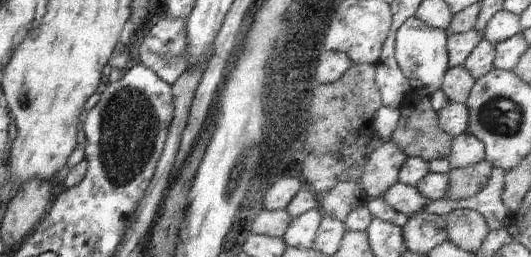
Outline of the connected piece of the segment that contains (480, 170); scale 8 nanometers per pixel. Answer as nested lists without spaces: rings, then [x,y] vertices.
[[[485,160],[461,169],[451,169],[447,196],[449,200],[457,201],[472,198],[487,186],[493,167]]]

